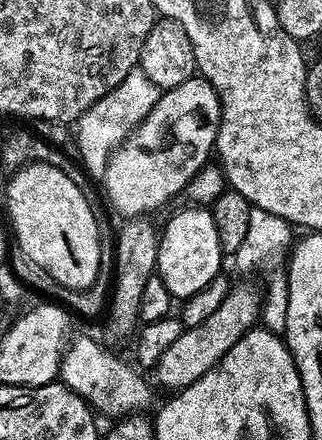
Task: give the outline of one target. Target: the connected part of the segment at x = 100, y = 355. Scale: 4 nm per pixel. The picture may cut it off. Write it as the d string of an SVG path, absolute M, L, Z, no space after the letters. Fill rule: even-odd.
M84 337L69 344L62 360L61 382L67 385L91 408L101 416L123 419L131 414L147 410L152 399L149 385L137 375L135 369L114 355L113 350L98 342Z

